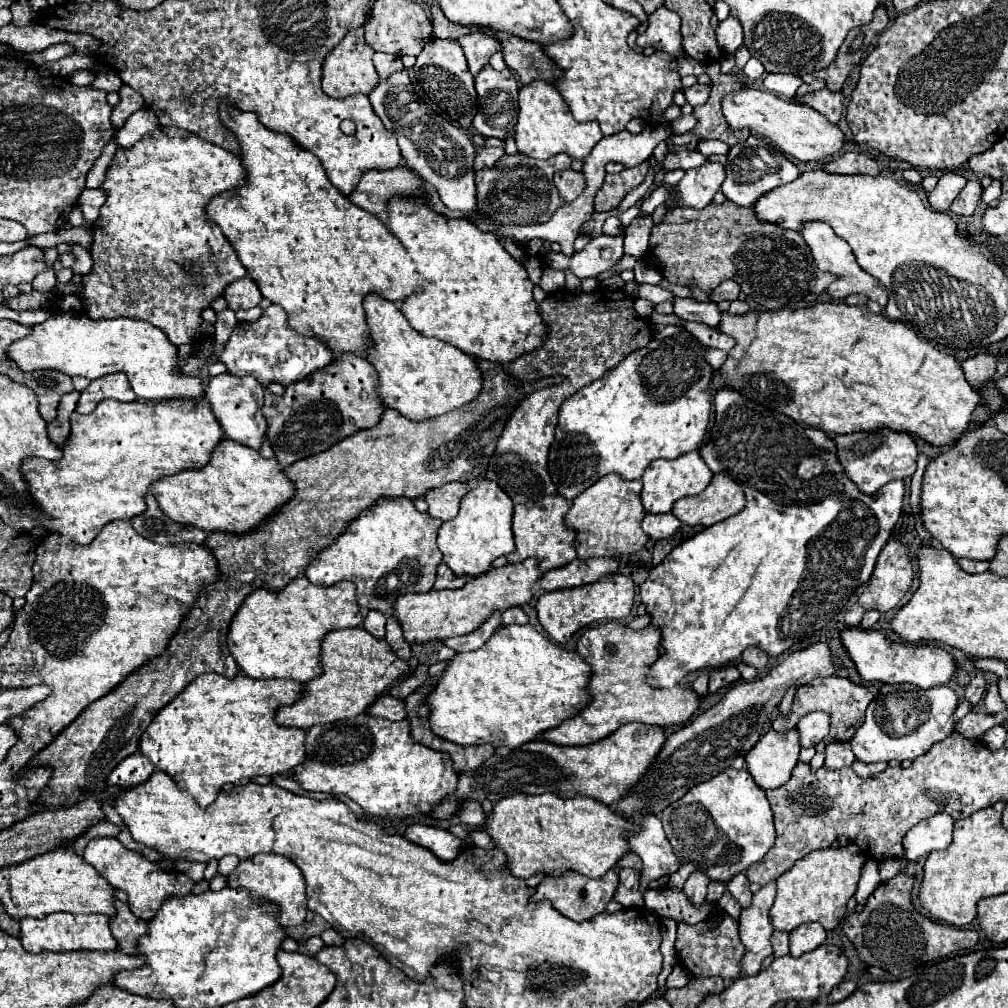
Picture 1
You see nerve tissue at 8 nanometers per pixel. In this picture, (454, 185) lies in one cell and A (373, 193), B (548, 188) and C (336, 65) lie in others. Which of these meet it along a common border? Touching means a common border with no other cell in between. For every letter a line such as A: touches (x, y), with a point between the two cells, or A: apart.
A: touches (416, 174)
B: touches (476, 195)
C: touches (374, 87)

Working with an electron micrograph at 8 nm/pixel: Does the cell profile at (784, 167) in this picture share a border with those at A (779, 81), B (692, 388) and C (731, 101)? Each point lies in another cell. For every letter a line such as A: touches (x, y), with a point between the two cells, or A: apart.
A: apart
B: apart
C: touches (775, 147)

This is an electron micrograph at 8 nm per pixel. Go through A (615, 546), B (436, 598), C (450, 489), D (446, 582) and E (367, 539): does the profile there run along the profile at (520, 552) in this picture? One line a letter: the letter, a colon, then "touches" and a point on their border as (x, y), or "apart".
A: touches (571, 529)
B: touches (527, 558)
C: apart
D: apart
E: apart

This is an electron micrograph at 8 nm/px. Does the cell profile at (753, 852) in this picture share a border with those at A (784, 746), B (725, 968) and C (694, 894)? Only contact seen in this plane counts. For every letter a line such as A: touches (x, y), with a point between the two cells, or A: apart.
A: touches (754, 780)
B: touches (691, 925)
C: touches (686, 895)

